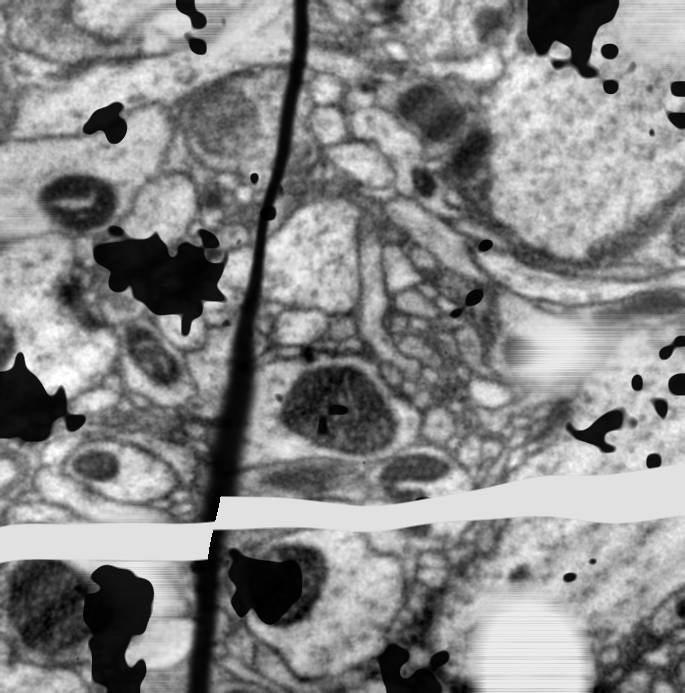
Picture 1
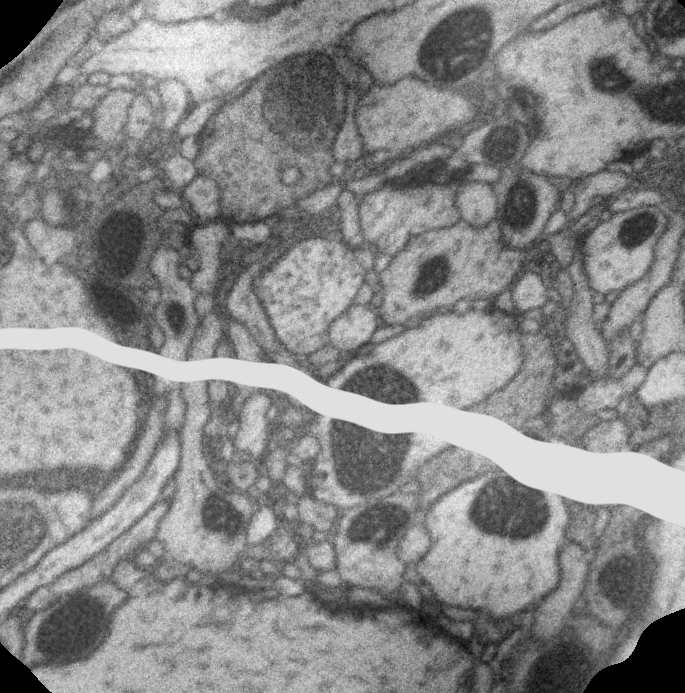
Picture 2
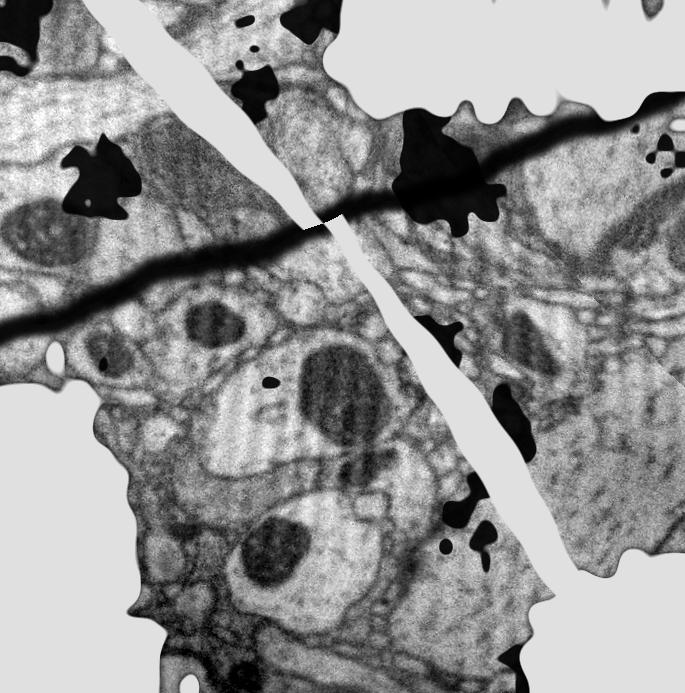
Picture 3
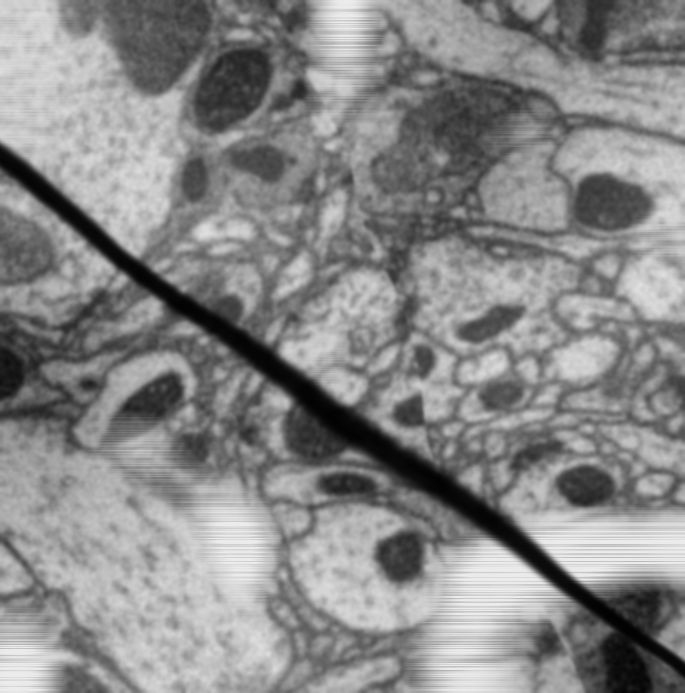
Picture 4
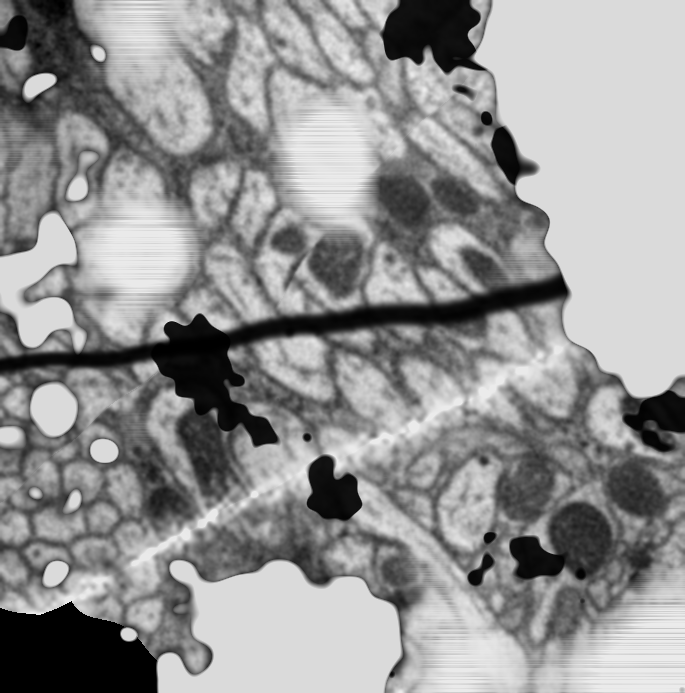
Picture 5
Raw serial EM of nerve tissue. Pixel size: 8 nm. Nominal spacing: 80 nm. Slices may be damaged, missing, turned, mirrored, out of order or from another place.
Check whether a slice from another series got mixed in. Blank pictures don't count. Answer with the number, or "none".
5

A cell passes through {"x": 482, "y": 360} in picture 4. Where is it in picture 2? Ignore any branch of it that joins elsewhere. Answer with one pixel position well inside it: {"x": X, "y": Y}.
{"x": 477, "y": 203}

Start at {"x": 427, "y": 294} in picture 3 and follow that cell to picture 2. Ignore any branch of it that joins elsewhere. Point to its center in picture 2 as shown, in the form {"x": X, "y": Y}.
{"x": 253, "y": 437}

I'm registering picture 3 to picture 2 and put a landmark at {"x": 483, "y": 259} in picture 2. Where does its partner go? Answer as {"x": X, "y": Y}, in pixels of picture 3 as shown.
{"x": 166, "y": 360}

